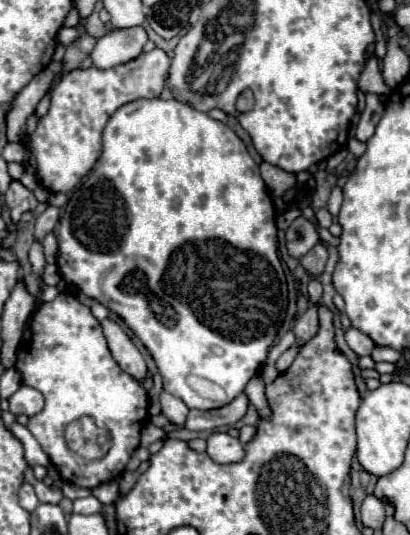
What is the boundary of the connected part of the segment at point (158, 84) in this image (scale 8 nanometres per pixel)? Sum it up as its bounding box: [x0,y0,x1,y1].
[31,49,169,193]

